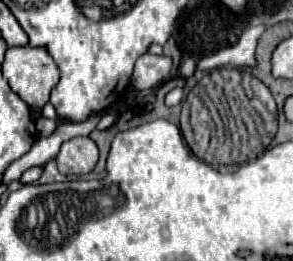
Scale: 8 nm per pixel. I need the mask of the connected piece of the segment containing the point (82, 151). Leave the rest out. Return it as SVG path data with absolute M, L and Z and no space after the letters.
M70 138L62 144L56 162L62 174L88 174L98 162L98 148L92 138Z

